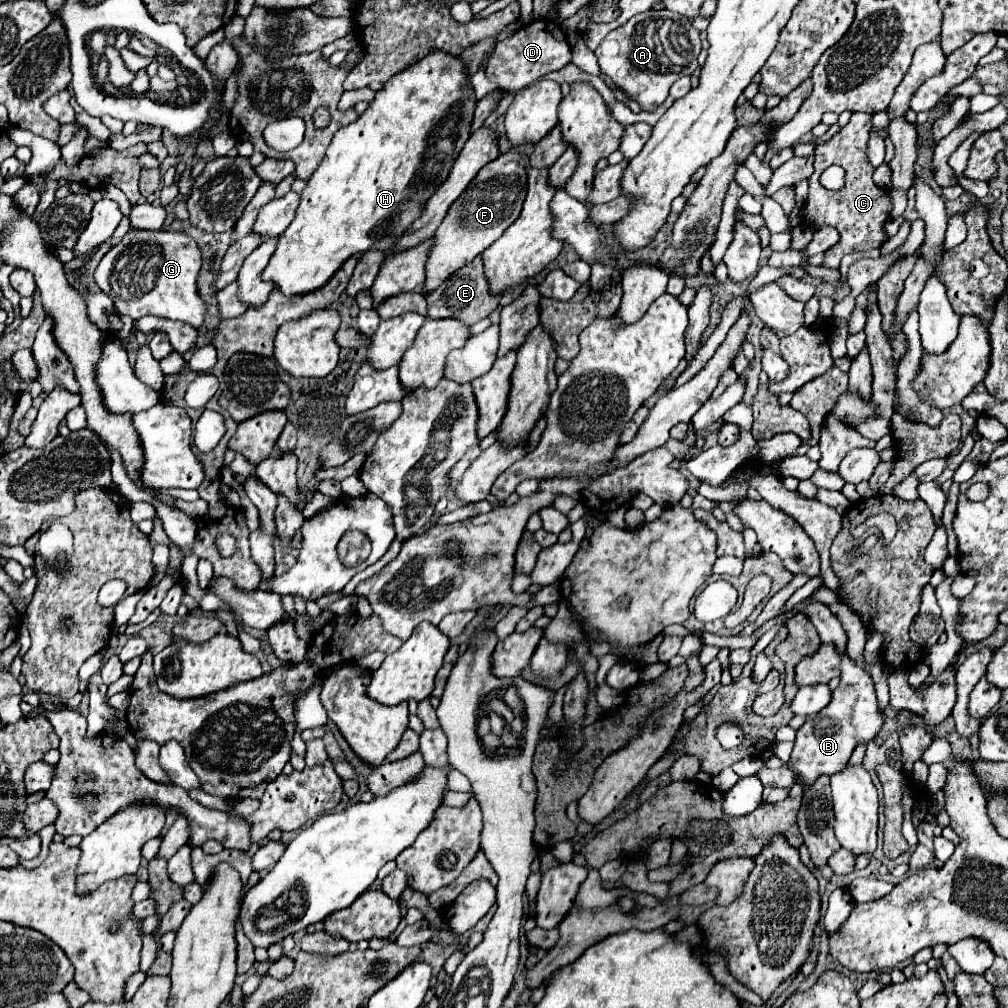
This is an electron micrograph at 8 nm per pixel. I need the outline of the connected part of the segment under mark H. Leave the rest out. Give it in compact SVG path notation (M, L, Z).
M431 50L429 56L385 82L385 88L377 92L375 100L359 120L341 128L333 136L325 158L307 180L297 214L285 234L281 234L261 278L275 282L275 288L285 296L307 294L325 286L325 282L353 254L389 250L389 246L393 246L413 224L437 186L445 182L461 146L469 138L477 98L473 88L467 88L465 82L469 82L465 64L457 56L441 50Z

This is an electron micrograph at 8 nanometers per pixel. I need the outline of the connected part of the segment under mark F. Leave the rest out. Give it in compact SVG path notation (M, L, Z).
M515 146L509 152L501 154L487 166L477 172L477 178L469 182L469 190L453 202L447 210L445 220L433 234L433 246L429 250L429 258L425 262L425 284L421 294L431 294L441 286L445 278L449 278L455 270L469 264L483 250L487 250L521 214L525 196L527 196L527 174L525 168L519 166L521 154L531 154L533 146Z

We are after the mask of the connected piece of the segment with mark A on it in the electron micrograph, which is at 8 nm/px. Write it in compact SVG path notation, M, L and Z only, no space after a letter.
M647 10L611 30L597 46L595 56L601 72L623 86L641 110L651 112L669 96L669 88L683 76L683 68L691 68L691 74L695 72L699 52L701 38L689 18L669 10Z

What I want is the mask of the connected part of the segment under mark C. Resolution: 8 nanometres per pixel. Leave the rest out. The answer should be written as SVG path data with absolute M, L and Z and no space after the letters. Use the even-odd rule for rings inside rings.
M854 112L845 128L841 128L833 138L819 142L815 148L815 172L809 178L809 198L807 198L807 216L805 224L813 230L821 226L835 226L841 234L841 240L827 250L825 264L827 268L839 268L839 262L843 254L851 252L863 252L881 248L881 244L887 240L883 232L883 224L891 214L891 202L887 190L879 188L873 181L875 167L867 158L867 142L869 142L871 116L867 113ZM831 164L839 164L845 170L845 186L839 192L825 190L819 184L819 174L829 168Z

